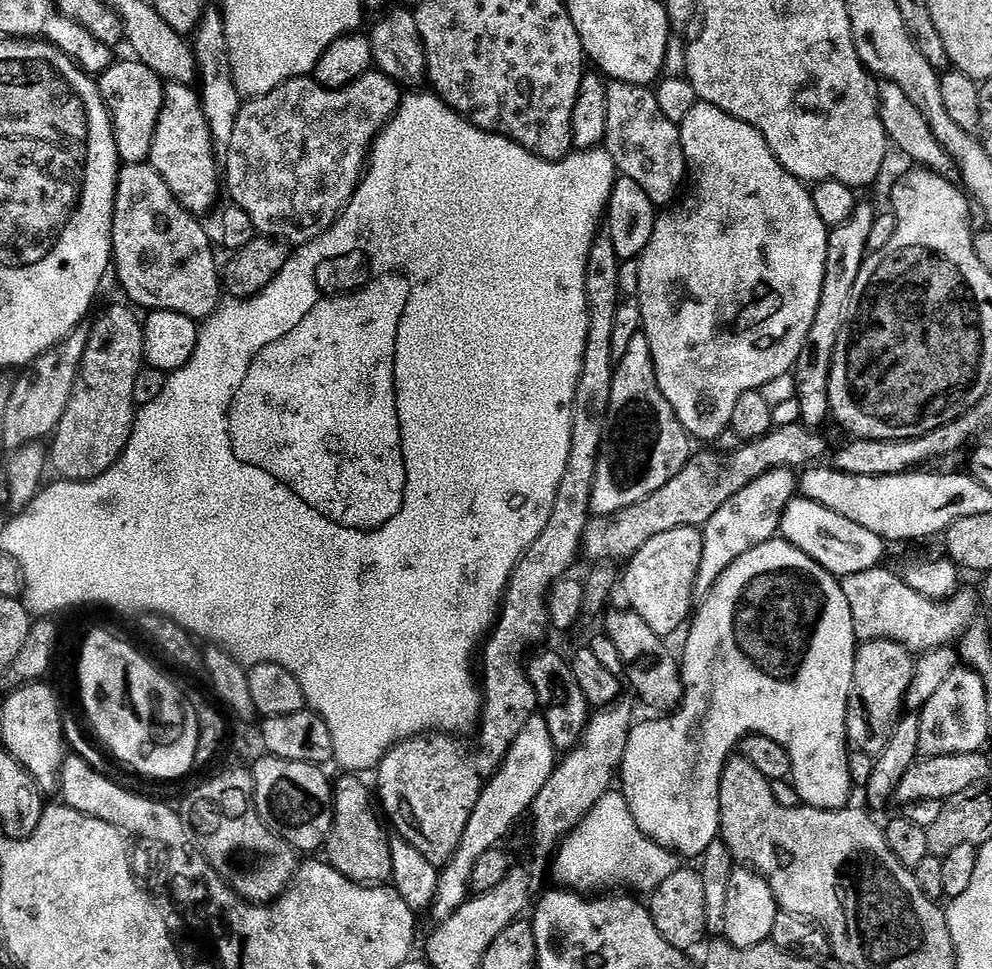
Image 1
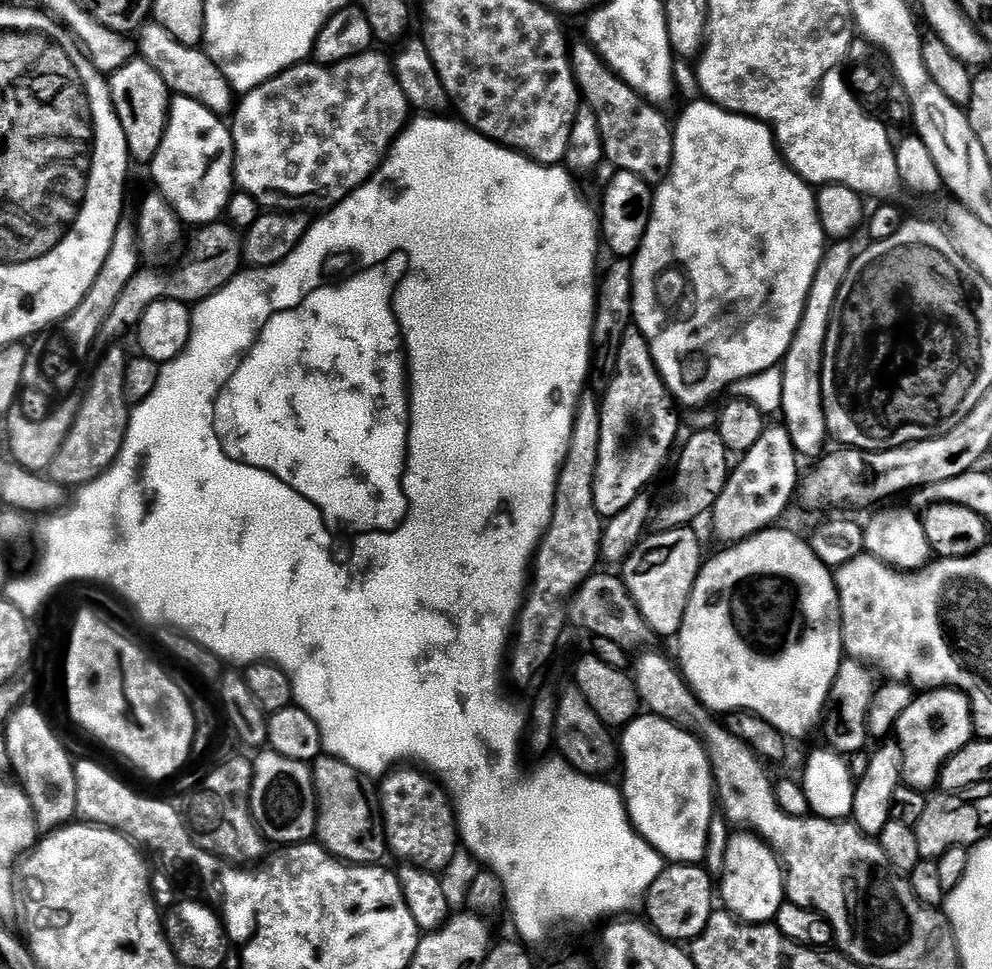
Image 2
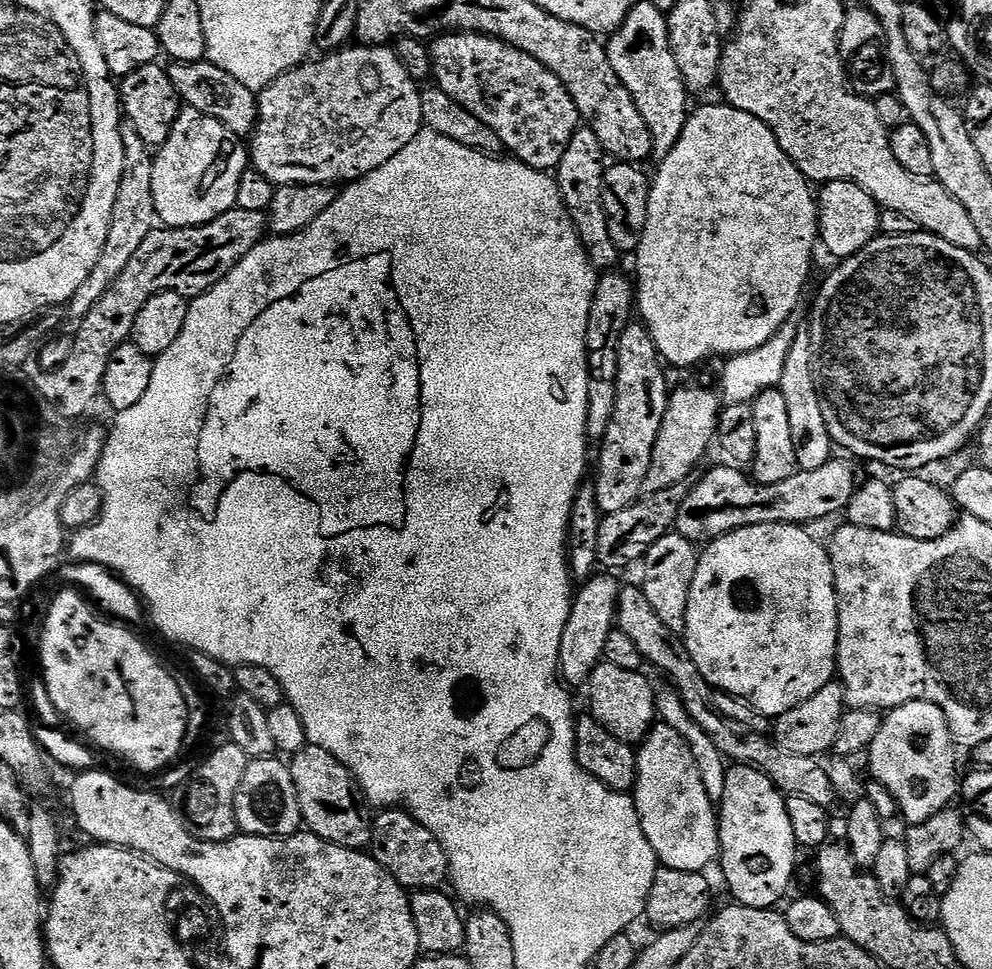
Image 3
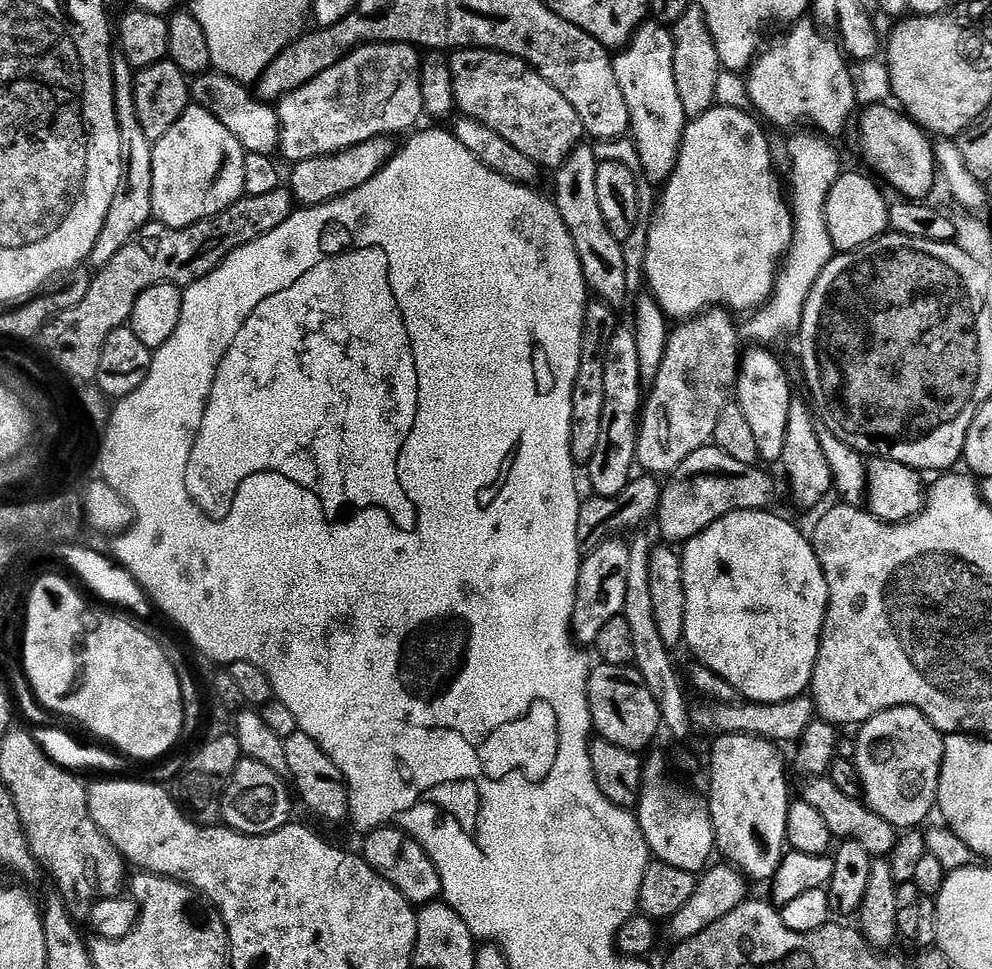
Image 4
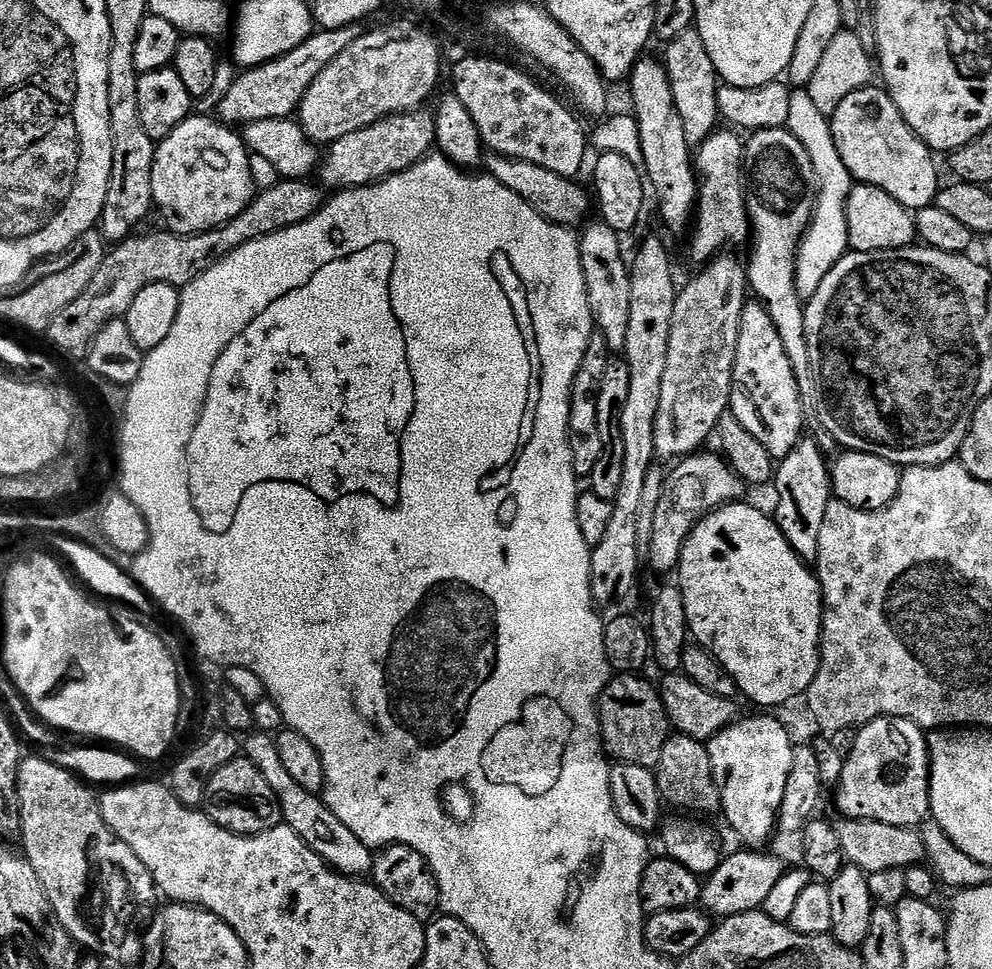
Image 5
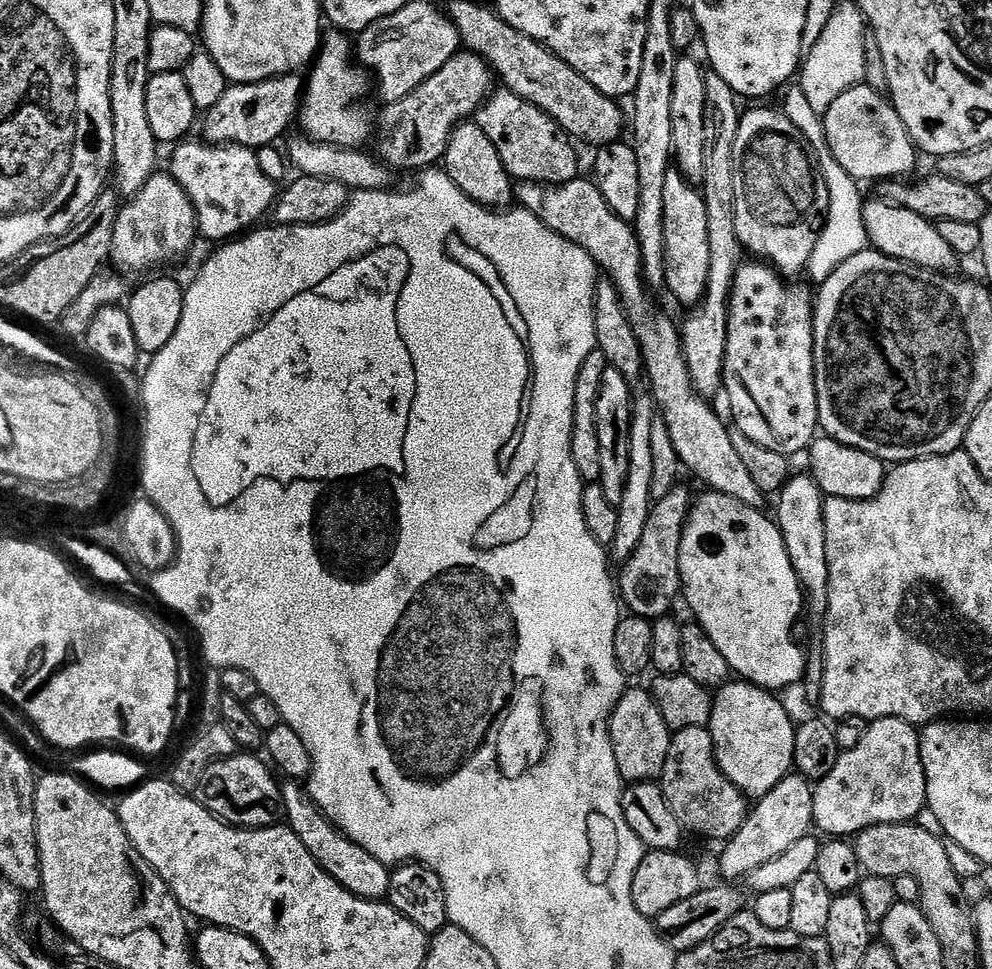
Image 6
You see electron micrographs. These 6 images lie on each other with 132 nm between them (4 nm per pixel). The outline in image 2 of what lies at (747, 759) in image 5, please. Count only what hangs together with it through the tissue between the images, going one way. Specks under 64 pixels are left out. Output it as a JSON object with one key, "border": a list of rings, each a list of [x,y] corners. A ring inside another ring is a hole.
{"border":[[[736,830],[729,835],[726,846],[724,871],[718,876],[718,894],[722,896],[723,907],[738,920],[749,924],[769,923],[786,902],[786,872],[775,852],[748,830]]]}

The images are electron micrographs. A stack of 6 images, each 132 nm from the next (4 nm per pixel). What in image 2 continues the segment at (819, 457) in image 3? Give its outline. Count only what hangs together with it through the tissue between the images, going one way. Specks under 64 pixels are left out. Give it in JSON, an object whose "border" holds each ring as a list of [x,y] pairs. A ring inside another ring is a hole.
{"border":[[[851,239],[837,240],[829,243],[824,249],[824,257],[818,266],[818,274],[814,274],[814,283],[810,286],[810,294],[806,298],[806,306],[802,310],[802,322],[798,322],[798,330],[794,334],[794,342],[790,342],[790,350],[786,350],[782,361],[782,402],[780,412],[784,429],[790,434],[790,442],[794,442],[797,457],[812,456],[819,458],[825,455],[830,444],[826,410],[822,398],[822,366],[824,365],[824,343],[830,326],[830,314],[834,310],[834,298],[838,290],[850,274],[850,266],[858,251]]]}

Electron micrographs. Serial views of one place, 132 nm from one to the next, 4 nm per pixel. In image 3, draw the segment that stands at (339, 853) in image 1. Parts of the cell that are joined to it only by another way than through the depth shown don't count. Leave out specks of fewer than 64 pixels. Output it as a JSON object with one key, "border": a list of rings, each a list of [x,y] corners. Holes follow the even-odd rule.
{"border":[[[308,744],[298,754],[290,757],[294,786],[298,786],[298,802],[302,806],[303,827],[331,844],[343,848],[364,850],[372,842],[372,820],[360,785],[352,772],[330,750]]]}

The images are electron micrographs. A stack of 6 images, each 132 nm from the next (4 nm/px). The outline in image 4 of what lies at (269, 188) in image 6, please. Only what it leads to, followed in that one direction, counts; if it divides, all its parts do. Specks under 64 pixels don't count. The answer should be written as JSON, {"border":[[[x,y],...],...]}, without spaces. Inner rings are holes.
{"border":[[[188,107],[152,146],[152,214],[171,228],[189,228],[217,216],[244,196],[244,147],[206,110]]]}

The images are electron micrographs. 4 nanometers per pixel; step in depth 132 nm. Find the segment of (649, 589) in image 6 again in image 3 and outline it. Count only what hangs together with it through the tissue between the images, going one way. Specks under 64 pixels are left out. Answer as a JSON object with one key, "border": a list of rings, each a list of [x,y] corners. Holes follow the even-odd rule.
{"border":[[[833,458],[818,470],[797,470],[790,478],[773,484],[760,484],[747,471],[719,466],[712,468],[696,485],[688,488],[678,510],[674,531],[691,544],[707,546],[739,528],[763,524],[812,526],[815,520],[845,511],[854,498],[858,481],[853,461]]]}

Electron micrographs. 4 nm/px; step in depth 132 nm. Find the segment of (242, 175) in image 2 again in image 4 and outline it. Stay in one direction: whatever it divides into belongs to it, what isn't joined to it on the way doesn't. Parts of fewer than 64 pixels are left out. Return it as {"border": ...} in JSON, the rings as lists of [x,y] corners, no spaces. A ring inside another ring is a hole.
{"border":[[[366,44],[294,90],[278,104],[282,156],[284,152],[288,162],[299,162],[332,156],[379,136],[411,133],[424,116],[421,59],[411,44]]]}

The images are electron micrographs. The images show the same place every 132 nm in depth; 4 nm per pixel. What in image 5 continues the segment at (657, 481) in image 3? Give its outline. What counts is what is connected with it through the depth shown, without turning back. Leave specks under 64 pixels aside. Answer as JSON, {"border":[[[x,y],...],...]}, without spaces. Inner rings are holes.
{"border":[[[728,254],[713,256],[703,265],[704,270],[696,280],[676,293],[666,374],[662,374],[662,398],[654,430],[656,455],[660,458],[683,458],[703,449],[700,447],[715,433],[718,418],[730,408],[738,330],[750,289],[745,265],[724,255]]]}

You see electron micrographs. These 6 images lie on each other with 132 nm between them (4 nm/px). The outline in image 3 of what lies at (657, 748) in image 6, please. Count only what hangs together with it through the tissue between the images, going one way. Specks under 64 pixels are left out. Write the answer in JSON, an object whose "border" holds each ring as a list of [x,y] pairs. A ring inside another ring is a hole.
{"border":[[[602,662],[592,672],[592,677],[588,679],[586,693],[588,692],[588,704],[590,714],[614,738],[633,746],[639,745],[641,741],[647,739],[648,733],[652,731],[657,723],[656,715],[656,694],[657,689],[652,688],[650,681],[644,677],[643,671],[622,670],[622,666]]]}

